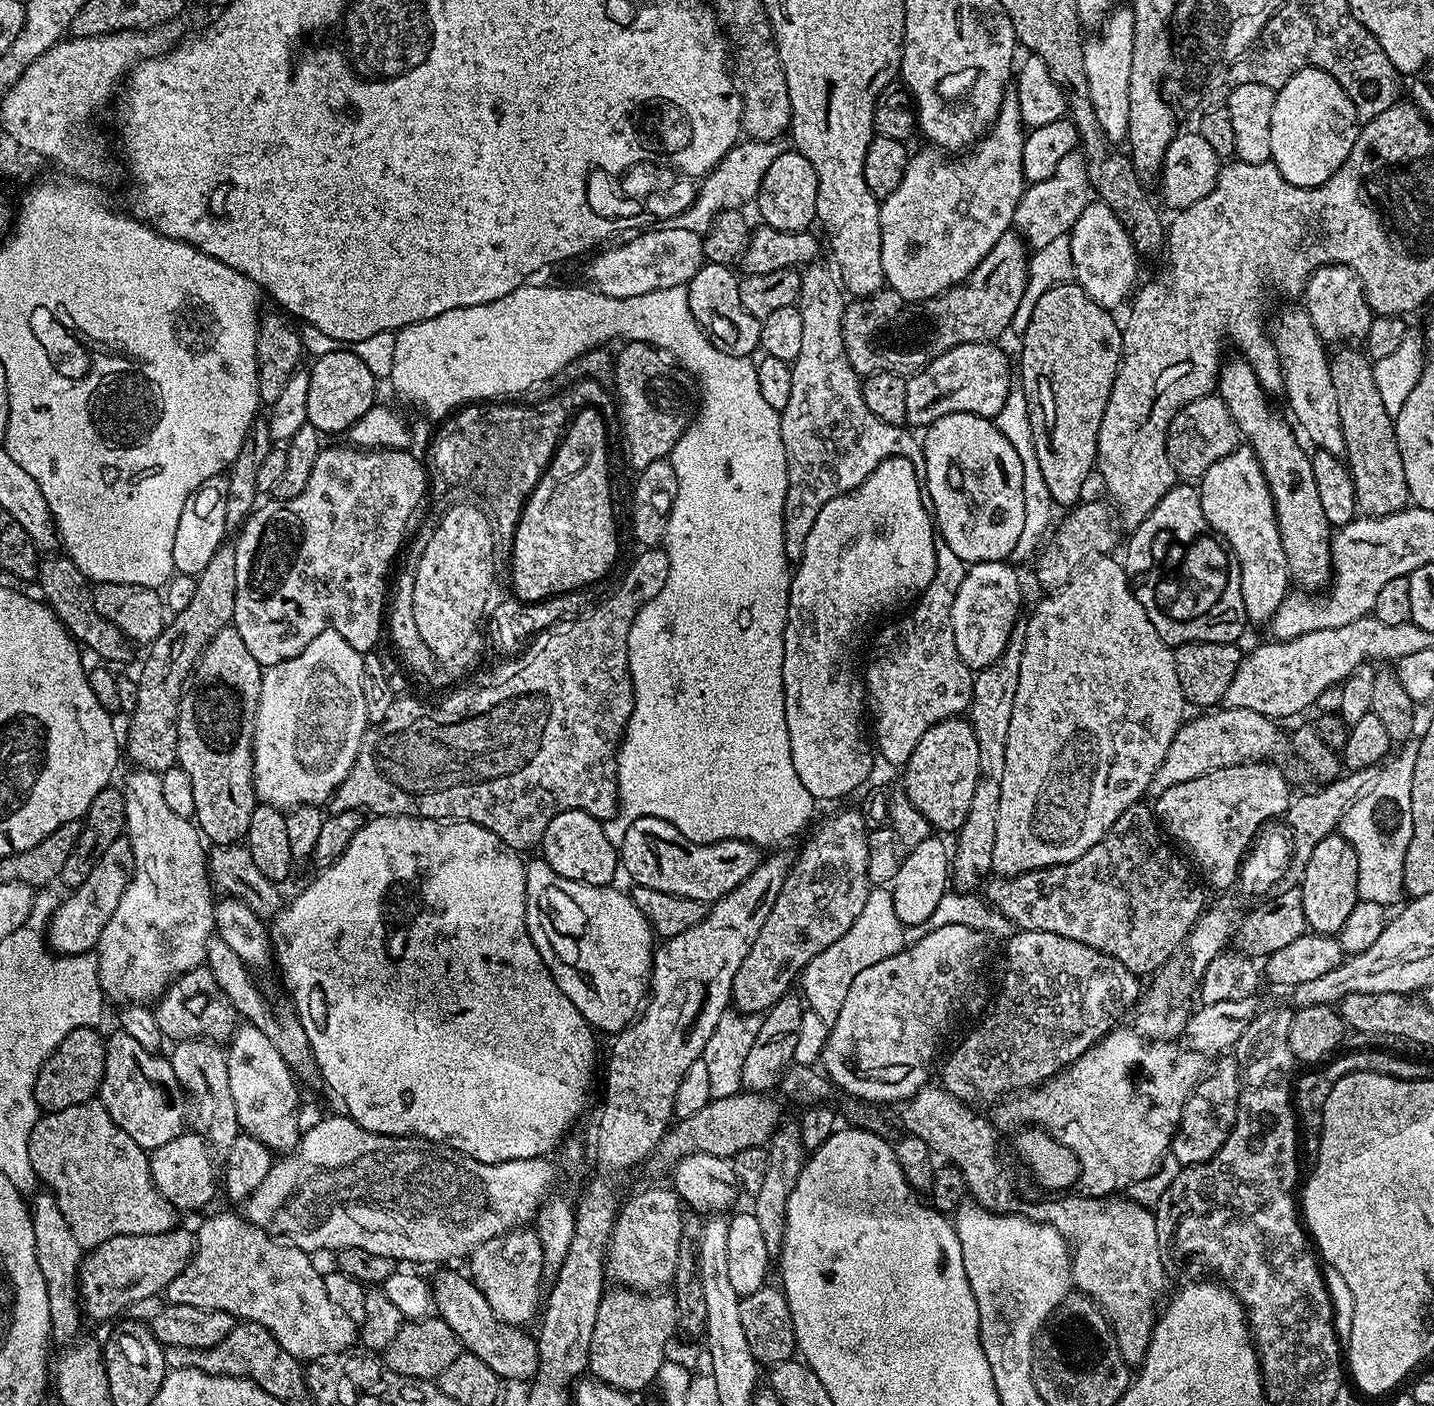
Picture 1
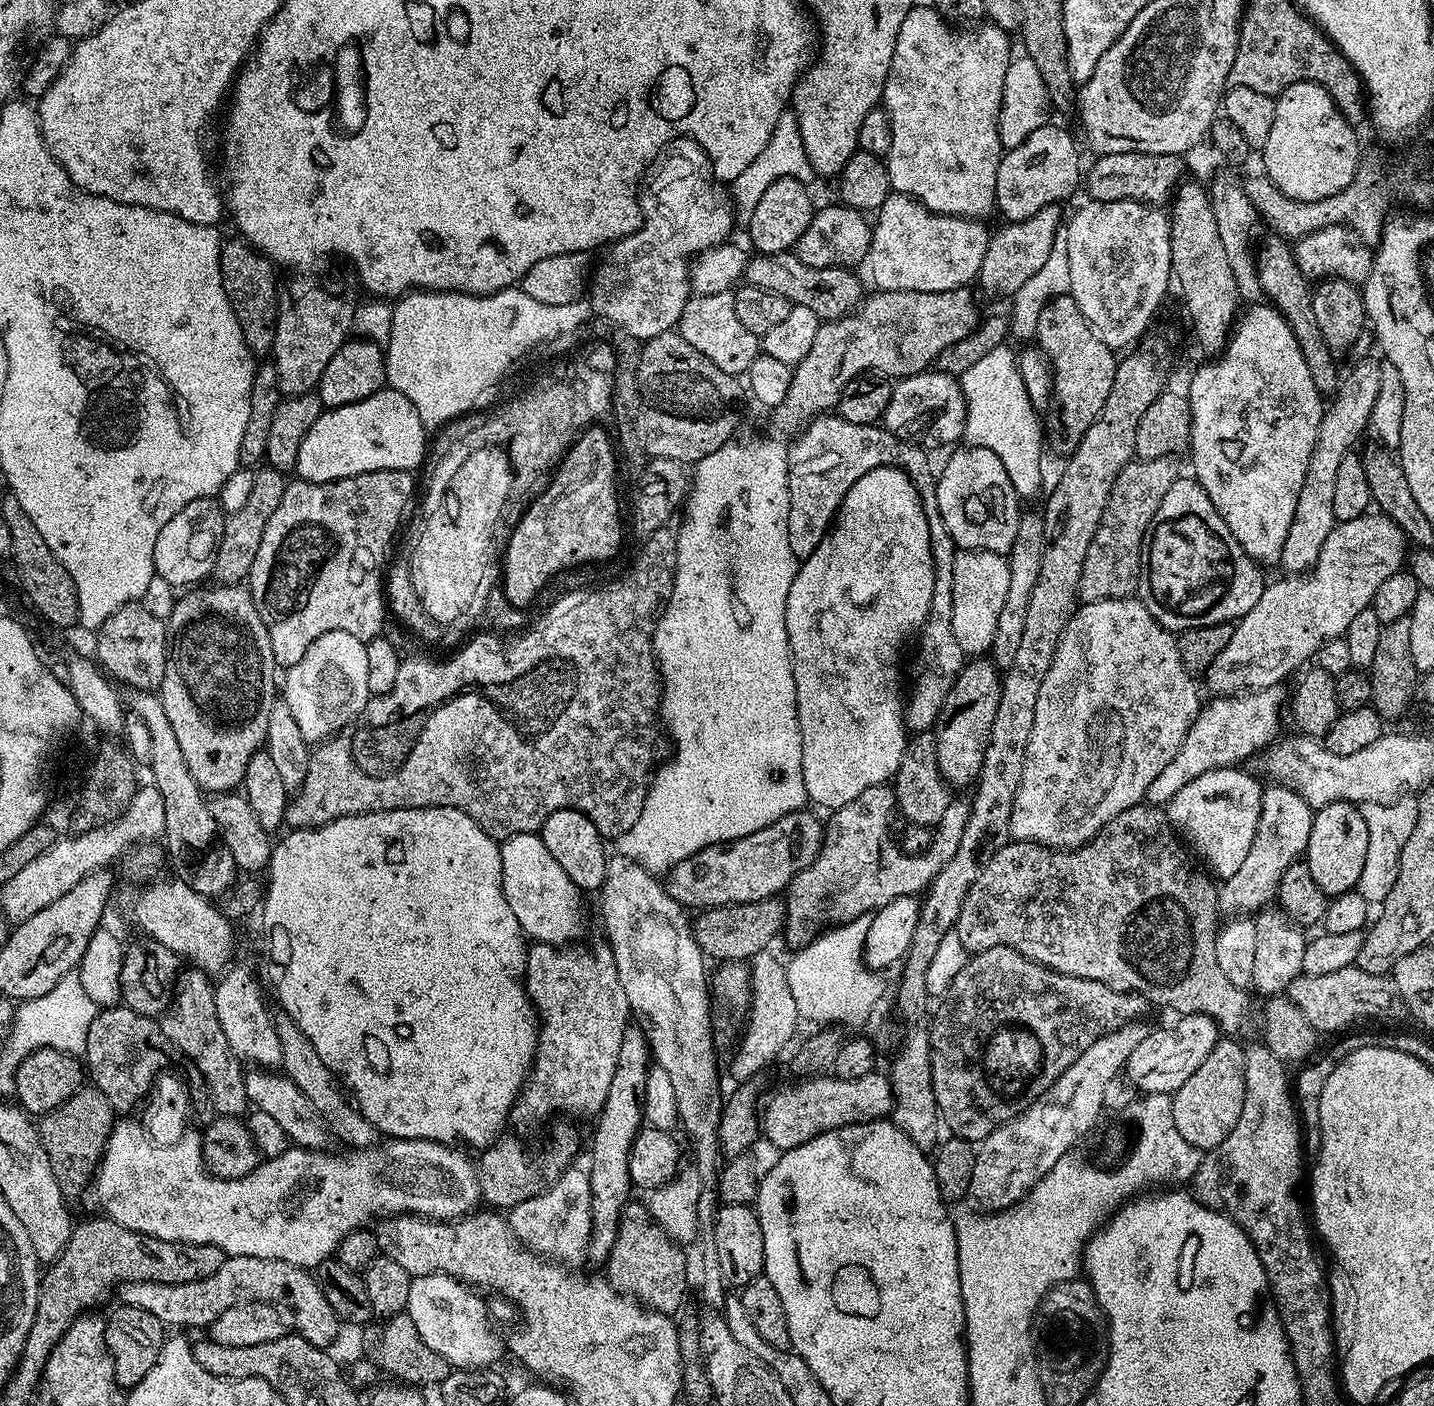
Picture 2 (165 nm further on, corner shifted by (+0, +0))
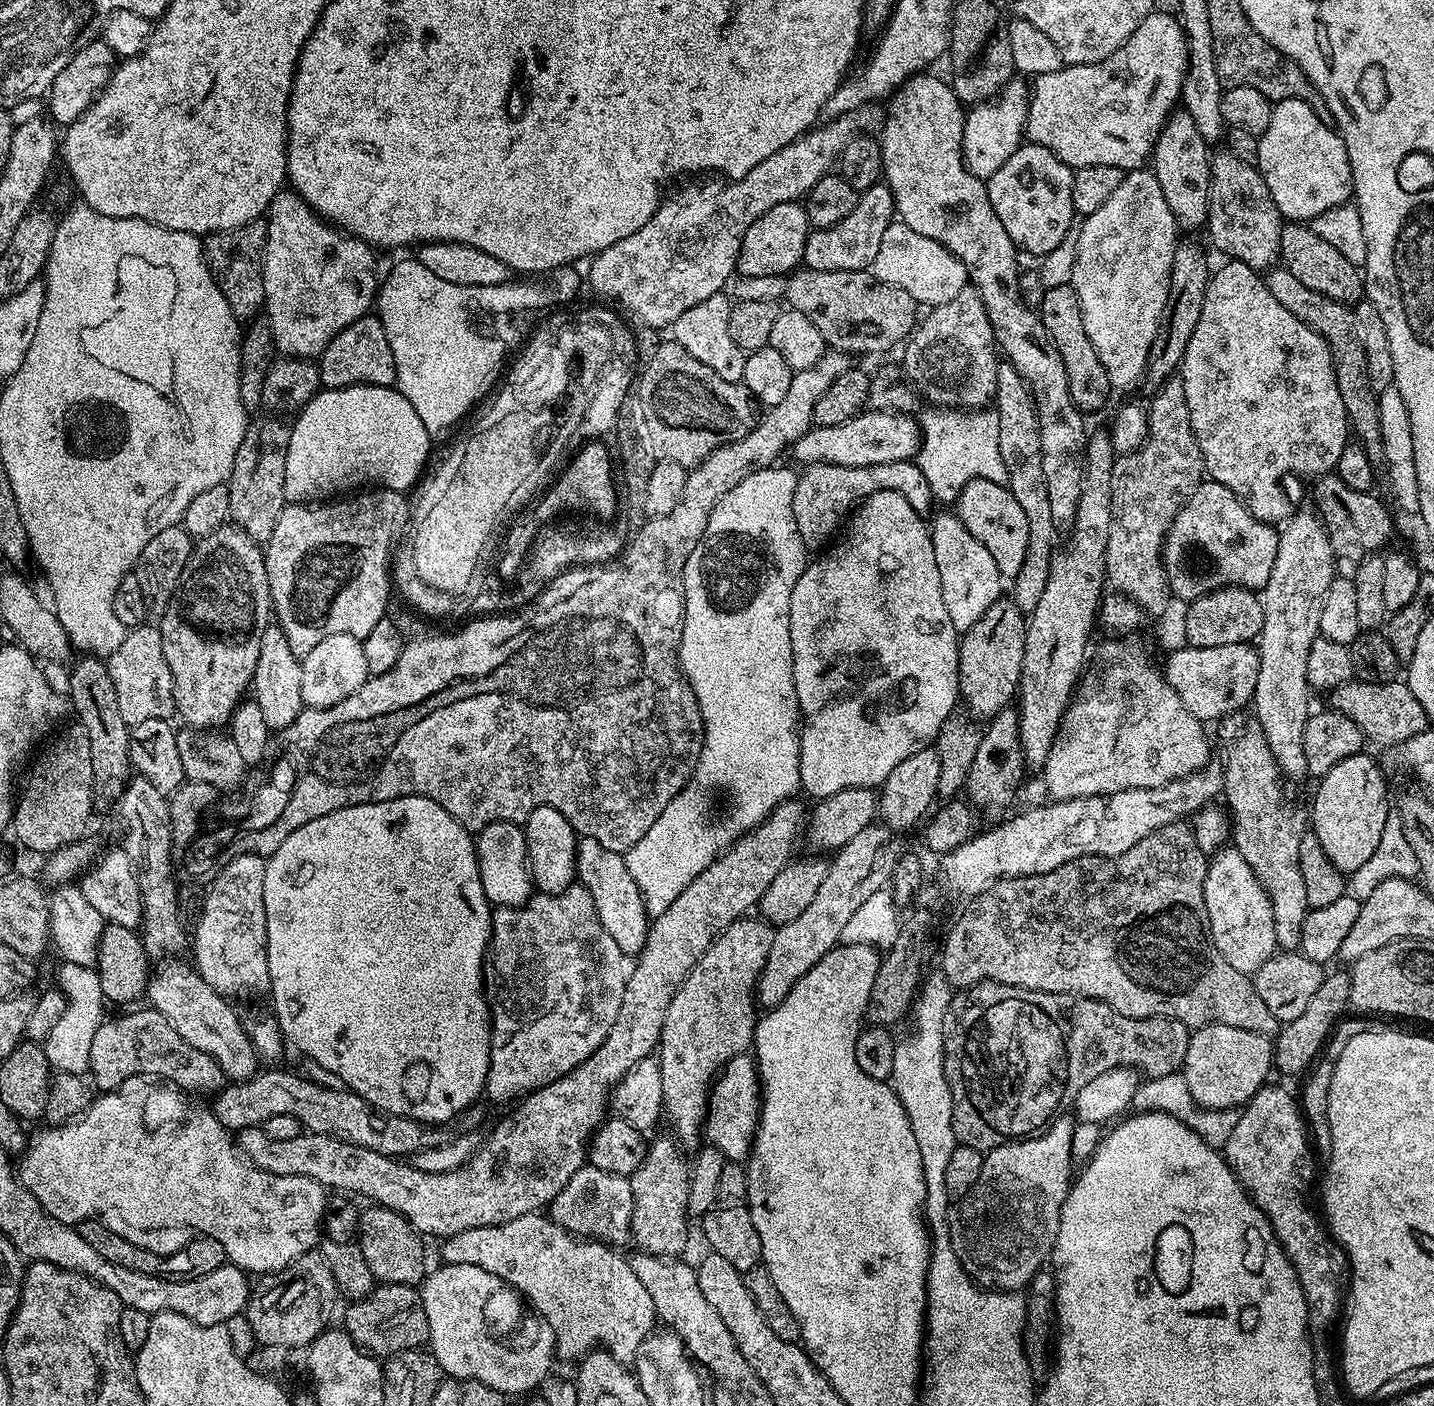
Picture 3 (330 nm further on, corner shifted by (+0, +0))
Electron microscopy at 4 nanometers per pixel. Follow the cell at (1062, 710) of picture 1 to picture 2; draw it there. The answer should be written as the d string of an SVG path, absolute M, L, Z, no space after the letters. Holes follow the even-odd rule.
M1104 606L1099 610L1101 612L1096 612L1092 610L1088 610L1088 613L1084 616L1084 636L1088 640L1080 641L1080 640L1072 640L1064 647L1061 647L1054 654L1054 662L1050 666L1050 670L1046 670L1046 678L1042 678L1042 690L1038 690L1038 702L1034 705L1034 730L1030 730L1030 742L1026 742L1026 758L1024 759L1024 769L1022 770L1022 782L1018 786L1018 790L1014 794L1014 806L1010 810L1010 830L1008 831L1009 837L1013 841L1018 840L1027 840L1030 844L1042 844L1049 848L1058 848L1061 850L1067 850L1070 848L1078 848L1081 844L1087 844L1089 840L1092 839L1093 836L1096 835L1097 832L1101 832L1102 829L1106 827L1113 818L1115 818L1118 814L1122 814L1122 810L1126 810L1127 808L1132 808L1134 805L1141 803L1147 797L1148 787L1150 786L1150 782L1154 782L1154 778L1158 778L1159 772L1166 767L1168 763L1170 763L1170 758L1174 758L1174 754L1178 754L1178 750L1182 746L1182 742L1186 738L1186 734L1190 730L1190 726L1194 721L1196 721L1196 715L1200 713L1202 707L1202 699L1200 700L1200 692L1196 689L1196 684L1194 681L1193 673L1187 672L1184 669L1184 663L1182 662L1182 658L1178 654L1178 646L1176 645L1176 641L1174 639L1173 633L1171 631L1165 630L1163 626L1151 616L1147 612L1147 610L1142 606L1135 606L1136 608L1132 608L1128 612L1128 616L1133 620L1134 623L1140 624L1140 640L1104 640L1099 644L1096 639L1099 636L1112 636L1116 632L1116 624L1112 619L1115 618L1116 612L1115 607L1112 606ZM1104 608L1104 609L1103 609ZM1096 612L1096 613L1092 613ZM1084 652L1092 652L1092 656L1084 657ZM1096 660L1100 663L1100 672L1096 672Z

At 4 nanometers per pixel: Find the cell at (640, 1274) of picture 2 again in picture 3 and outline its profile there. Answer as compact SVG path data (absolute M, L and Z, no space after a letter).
M665 1134L665 1136L660 1136L656 1141L649 1143L647 1145L647 1152L645 1158L642 1159L642 1164L638 1166L635 1173L630 1177L632 1182L632 1193L634 1194L634 1214L632 1215L632 1226L630 1229L630 1240L631 1243L636 1243L635 1246L641 1252L648 1252L652 1256L675 1256L679 1257L680 1252L688 1244L688 1223L690 1223L690 1217L688 1214L688 1174L690 1171L689 1163L686 1161L686 1156L684 1160L685 1153L682 1151L679 1144L676 1143L675 1139L671 1135Z

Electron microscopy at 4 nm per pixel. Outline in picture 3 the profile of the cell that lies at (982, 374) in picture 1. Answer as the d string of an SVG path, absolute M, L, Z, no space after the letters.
M865 410L838 426L813 426L792 445L790 456L800 466L838 464L840 466L878 466L882 462L912 460L920 451L922 428L903 412Z

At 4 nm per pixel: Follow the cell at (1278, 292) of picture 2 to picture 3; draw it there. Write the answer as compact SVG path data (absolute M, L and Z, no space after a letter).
M1227 150L1212 156L1206 233L1218 251L1225 252L1228 260L1237 260L1257 270L1267 270L1280 259L1285 223L1278 206L1274 206L1274 198L1270 198L1270 186L1266 186L1256 165L1234 158L1234 154Z

